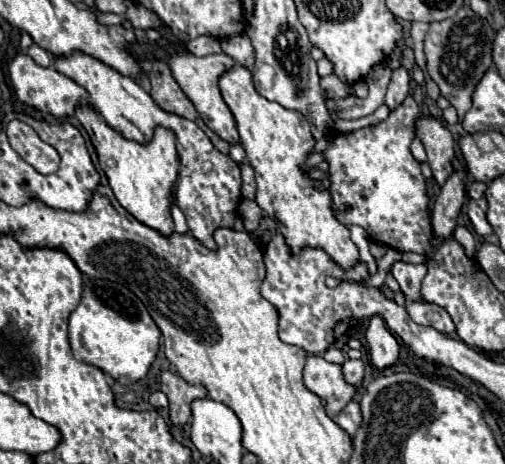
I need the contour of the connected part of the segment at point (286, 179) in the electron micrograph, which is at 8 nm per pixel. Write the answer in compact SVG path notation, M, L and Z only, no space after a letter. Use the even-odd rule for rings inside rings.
M233 65L229 71L225 71L219 77L219 89L223 101L237 121L237 131L247 153L247 161L255 169L255 201L273 221L281 225L279 231L285 235L285 241L291 245L293 253L299 253L299 249L305 245L321 247L343 269L355 265L359 261L359 251L349 239L349 229L335 219L331 211L329 191L317 191L317 181L311 181L299 171L299 163L307 159L309 151L315 145L311 131L307 131L307 119L303 113L287 109L259 95L253 85L253 75L245 65Z

